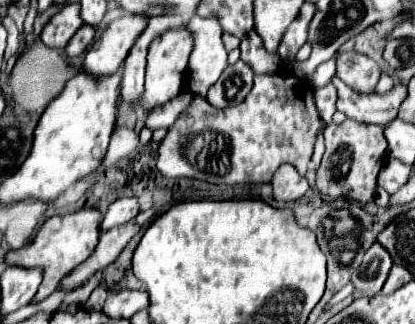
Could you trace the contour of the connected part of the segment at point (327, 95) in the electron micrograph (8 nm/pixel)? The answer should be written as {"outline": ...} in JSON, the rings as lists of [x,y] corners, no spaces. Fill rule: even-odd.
{"outline":[[[328,84],[324,88],[318,88],[314,92],[314,100],[316,100],[316,108],[320,112],[320,118],[330,124],[332,122],[332,117],[336,112],[336,101],[337,101],[337,90]]]}

